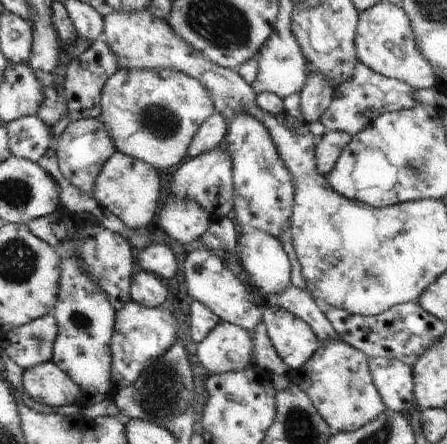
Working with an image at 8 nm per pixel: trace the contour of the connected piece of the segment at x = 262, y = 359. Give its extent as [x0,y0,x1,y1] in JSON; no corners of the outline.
[252,320,291,375]

